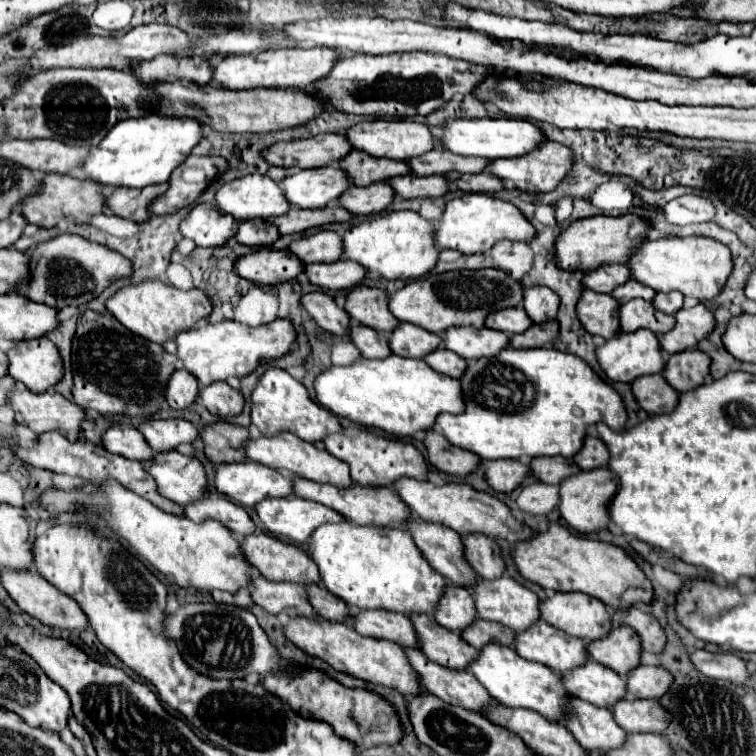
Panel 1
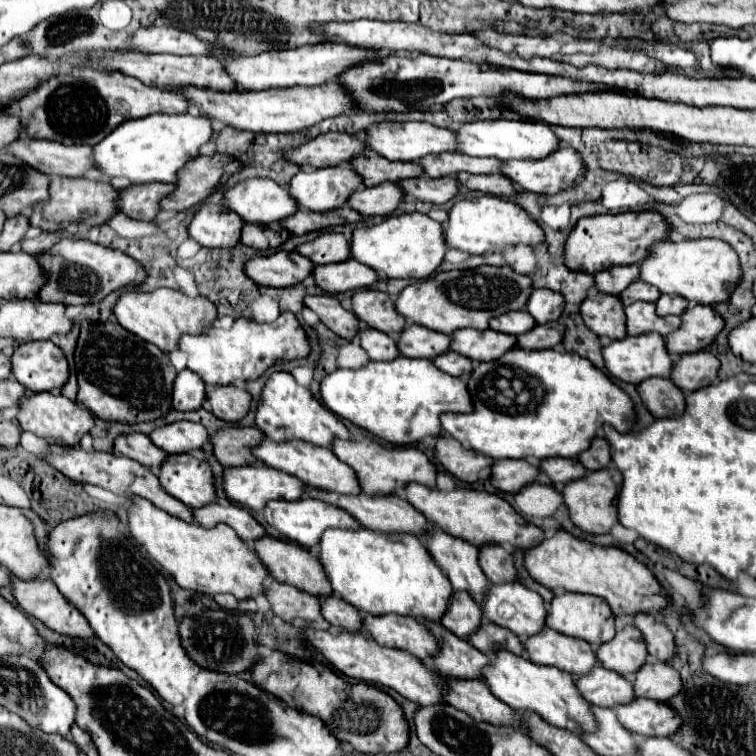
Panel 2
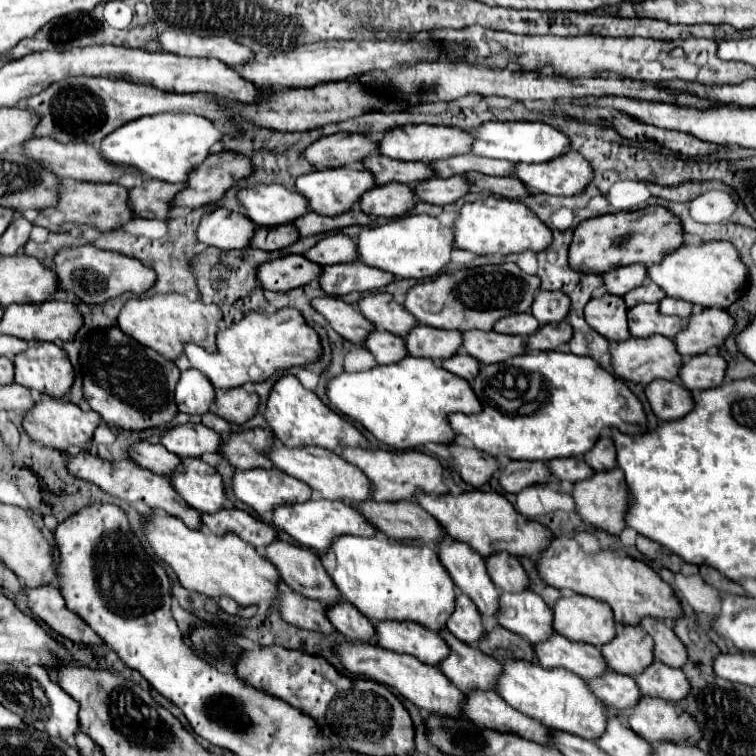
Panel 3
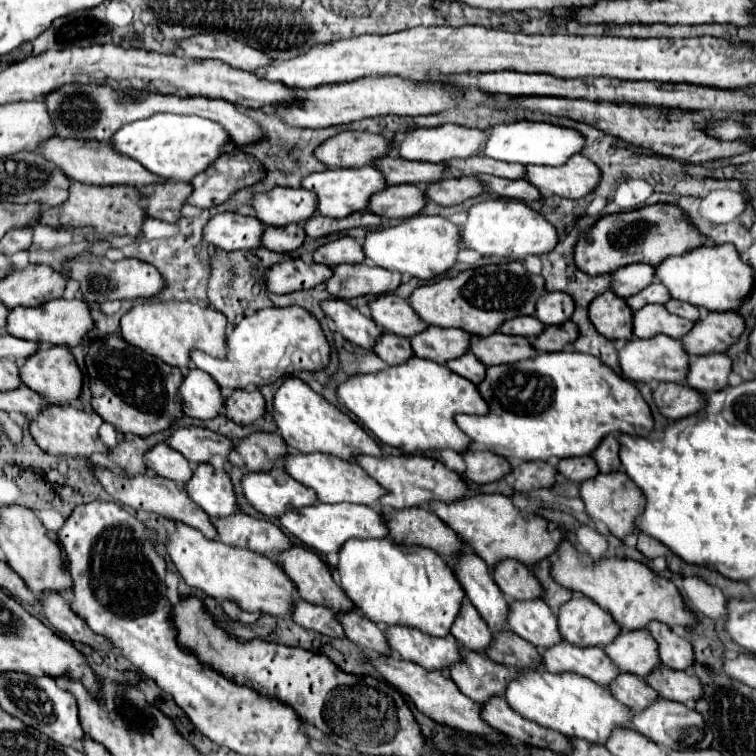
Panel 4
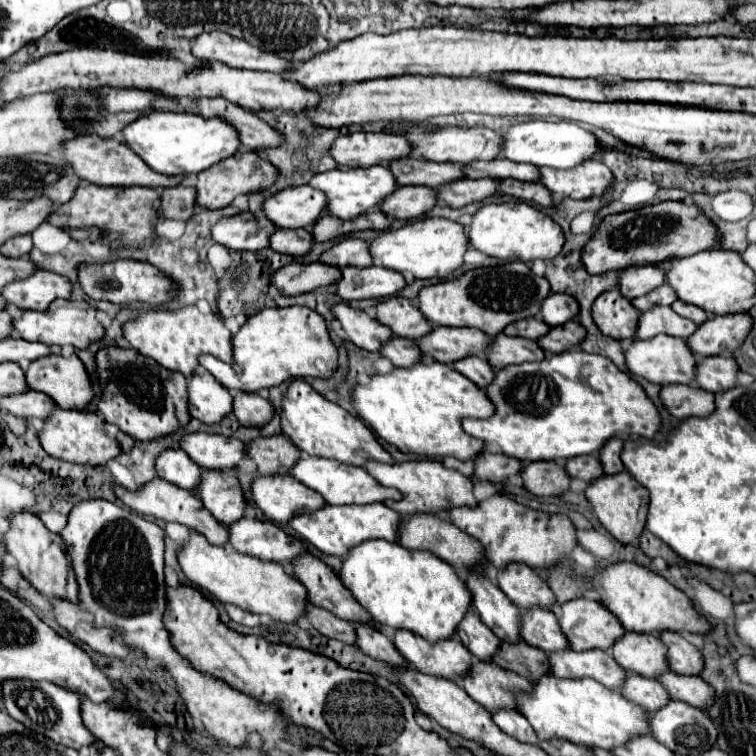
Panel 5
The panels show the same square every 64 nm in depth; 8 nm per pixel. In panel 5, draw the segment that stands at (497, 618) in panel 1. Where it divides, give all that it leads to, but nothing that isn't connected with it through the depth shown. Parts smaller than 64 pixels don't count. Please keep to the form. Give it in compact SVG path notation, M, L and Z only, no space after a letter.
M544 608L526 610L522 616L522 638L524 642L542 648L544 652L558 652L570 648L568 638L560 630L558 618Z

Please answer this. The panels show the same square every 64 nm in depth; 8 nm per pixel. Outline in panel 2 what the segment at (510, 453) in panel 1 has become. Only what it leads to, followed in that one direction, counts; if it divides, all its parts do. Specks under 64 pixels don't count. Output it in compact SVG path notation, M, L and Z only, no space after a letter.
M514 348L510 352L506 352L502 358L494 360L494 362L480 362L474 366L474 372L468 380L468 390L474 402L474 412L470 414L442 414L442 428L444 432L448 432L452 438L456 438L458 442L468 442L472 450L490 456L490 458L552 458L552 456L562 456L562 458L576 458L580 452L584 452L584 448L588 448L588 444L592 442L592 438L596 436L596 430L604 424L614 426L618 432L630 432L636 420L636 410L634 410L634 402L630 400L630 396L616 386L602 370L598 370L590 360L584 360L576 354L570 352L558 352L558 350L522 350L522 348Z

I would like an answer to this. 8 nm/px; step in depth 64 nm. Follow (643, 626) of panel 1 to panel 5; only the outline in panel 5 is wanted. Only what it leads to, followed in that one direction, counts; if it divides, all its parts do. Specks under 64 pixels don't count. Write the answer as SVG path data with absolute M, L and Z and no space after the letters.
M662 632L660 640L668 646L668 662L672 672L684 676L700 674L700 668L704 668L704 660L694 644L690 644L676 632Z

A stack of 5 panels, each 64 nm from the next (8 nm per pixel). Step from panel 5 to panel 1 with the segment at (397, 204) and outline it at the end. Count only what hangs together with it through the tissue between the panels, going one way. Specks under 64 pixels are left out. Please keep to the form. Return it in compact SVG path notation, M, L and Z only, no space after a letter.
M378 182L366 188L350 186L348 192L340 196L340 204L356 216L370 216L384 212L394 200L394 190L388 182Z

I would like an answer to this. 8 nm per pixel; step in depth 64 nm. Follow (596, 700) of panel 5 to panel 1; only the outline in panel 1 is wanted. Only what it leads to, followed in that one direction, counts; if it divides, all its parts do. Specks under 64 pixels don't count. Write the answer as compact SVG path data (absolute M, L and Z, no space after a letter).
M490 642L480 652L480 658L470 664L470 672L480 680L480 684L488 690L488 694L496 698L500 704L512 708L536 710L544 718L560 724L560 716L564 716L564 696L570 694L562 684L562 676L552 672L552 668L524 660L512 648Z

